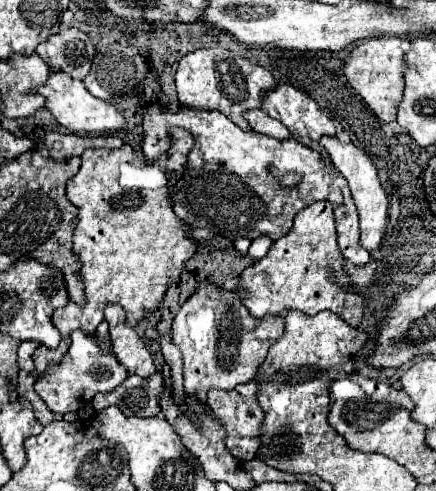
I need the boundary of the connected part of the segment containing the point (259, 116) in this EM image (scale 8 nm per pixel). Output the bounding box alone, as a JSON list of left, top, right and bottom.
[244,108,292,140]

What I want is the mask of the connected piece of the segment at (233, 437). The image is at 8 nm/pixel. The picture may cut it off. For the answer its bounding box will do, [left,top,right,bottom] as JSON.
[208,382,264,462]

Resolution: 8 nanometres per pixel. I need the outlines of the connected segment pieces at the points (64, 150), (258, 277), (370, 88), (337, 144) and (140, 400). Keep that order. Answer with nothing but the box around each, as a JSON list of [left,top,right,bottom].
[[44,130,122,158],[238,200,364,326],[344,36,402,122],[322,136,388,252],[92,372,162,418]]

